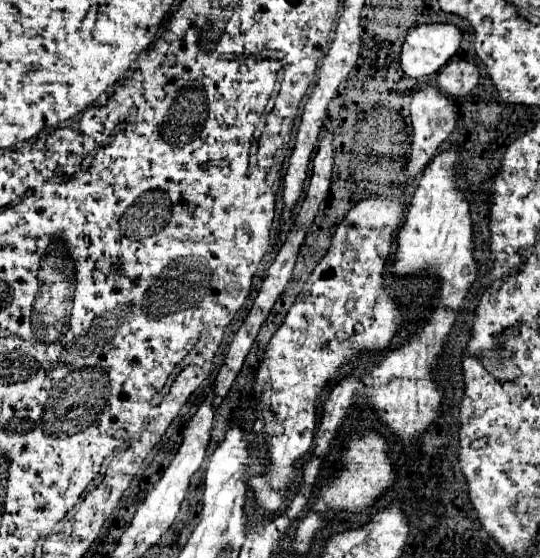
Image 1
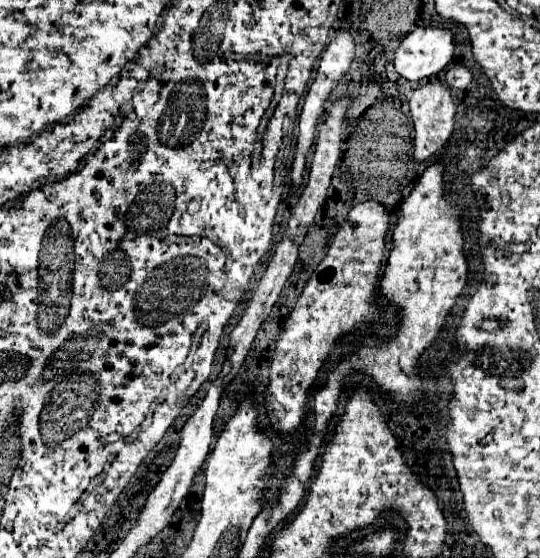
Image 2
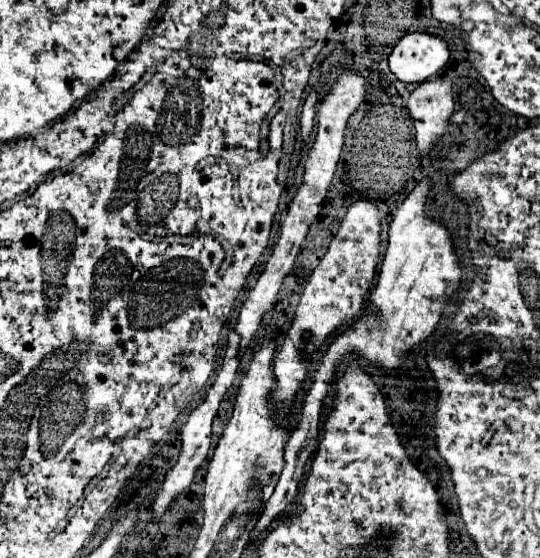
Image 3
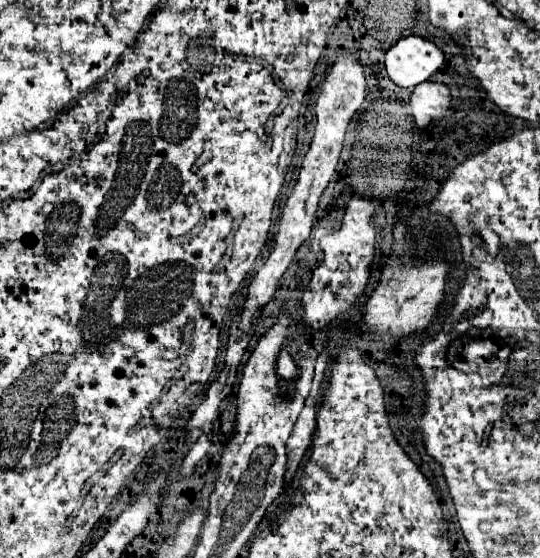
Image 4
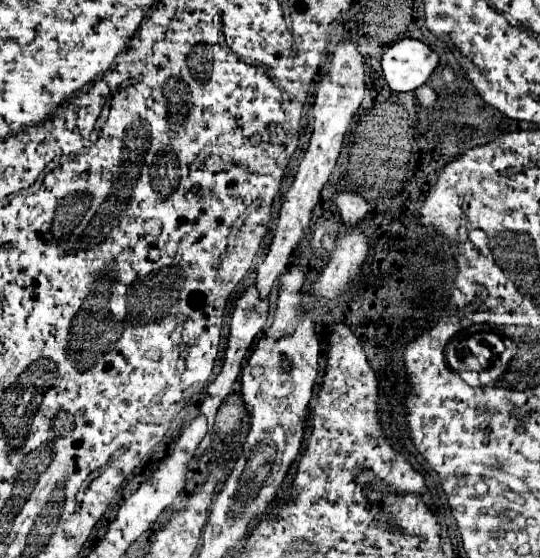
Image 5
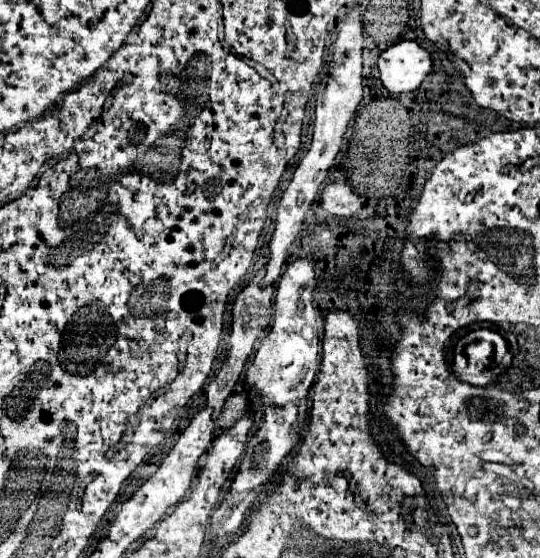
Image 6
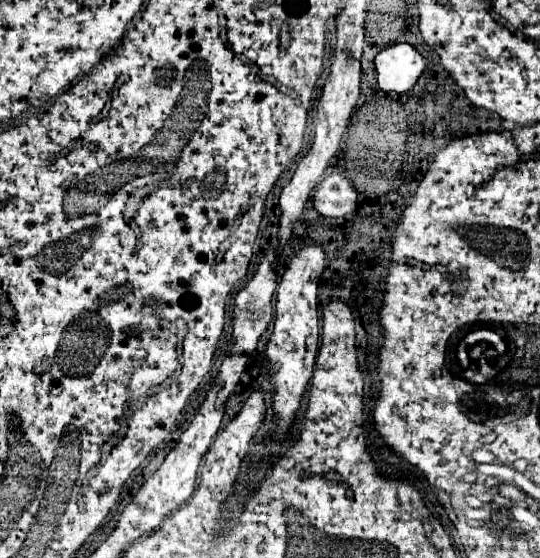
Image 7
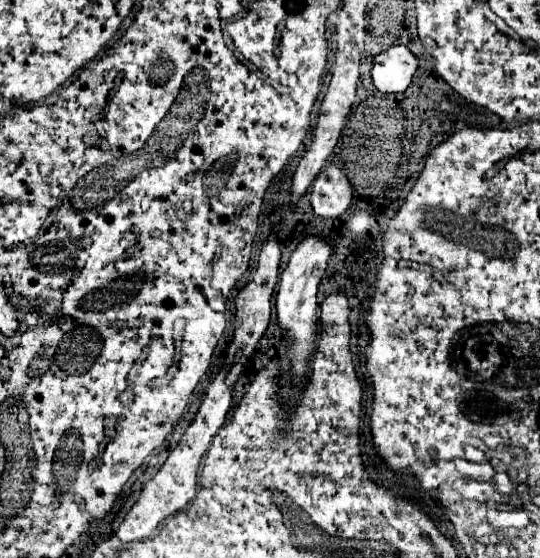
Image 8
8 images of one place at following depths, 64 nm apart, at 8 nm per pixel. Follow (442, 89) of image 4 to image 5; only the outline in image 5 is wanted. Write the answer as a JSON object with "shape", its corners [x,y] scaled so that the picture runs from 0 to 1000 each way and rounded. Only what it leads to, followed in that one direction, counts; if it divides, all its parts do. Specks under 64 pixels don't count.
{"shape":[[[778,154],[778,158],[770,161],[770,179],[774,179],[774,190],[796,194],[796,190],[804,190],[804,183],[807,183],[807,165],[804,165],[800,158],[793,158],[793,154]]]}

